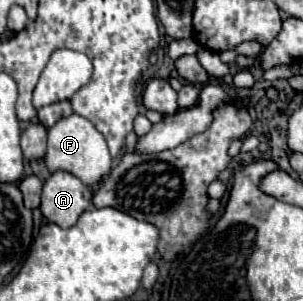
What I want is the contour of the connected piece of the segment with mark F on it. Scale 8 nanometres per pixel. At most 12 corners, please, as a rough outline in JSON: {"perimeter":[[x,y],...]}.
{"perimeter":[[85,117],[49,129],[45,165],[95,185],[113,167]]}

